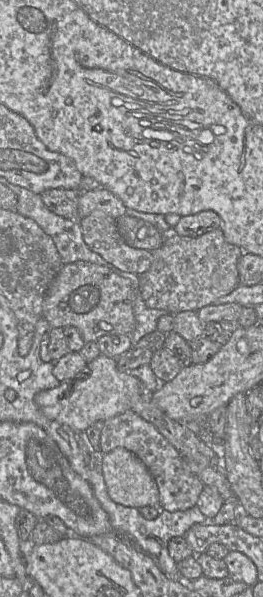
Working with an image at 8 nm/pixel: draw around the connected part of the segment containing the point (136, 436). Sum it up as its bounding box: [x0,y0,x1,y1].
[100,410,204,512]

